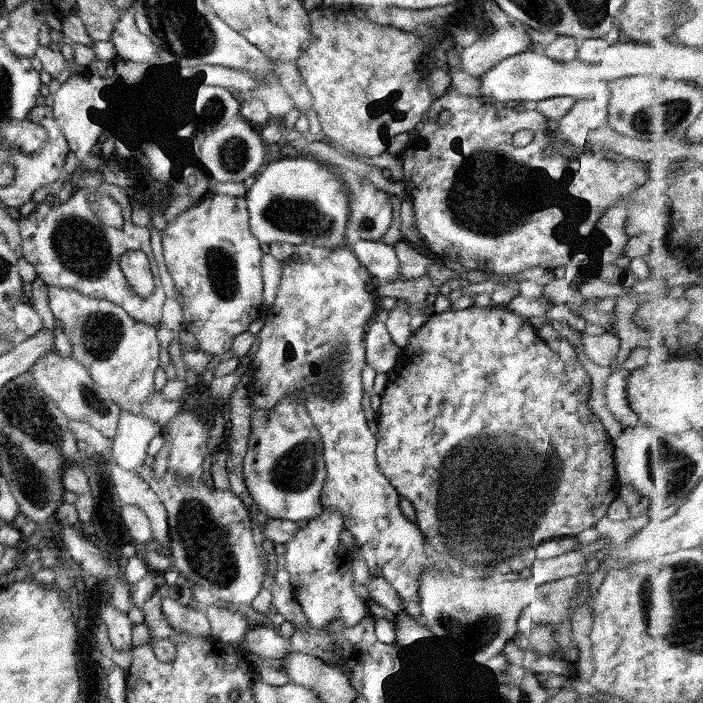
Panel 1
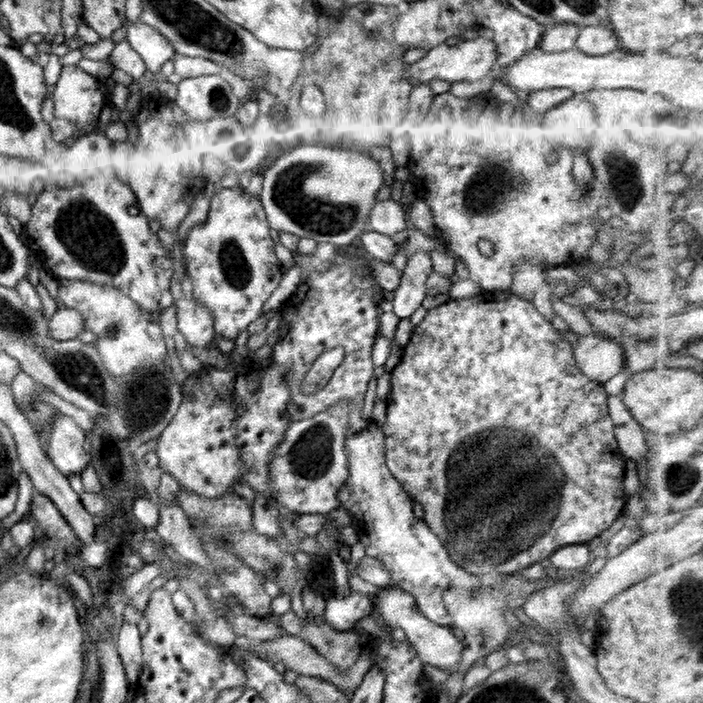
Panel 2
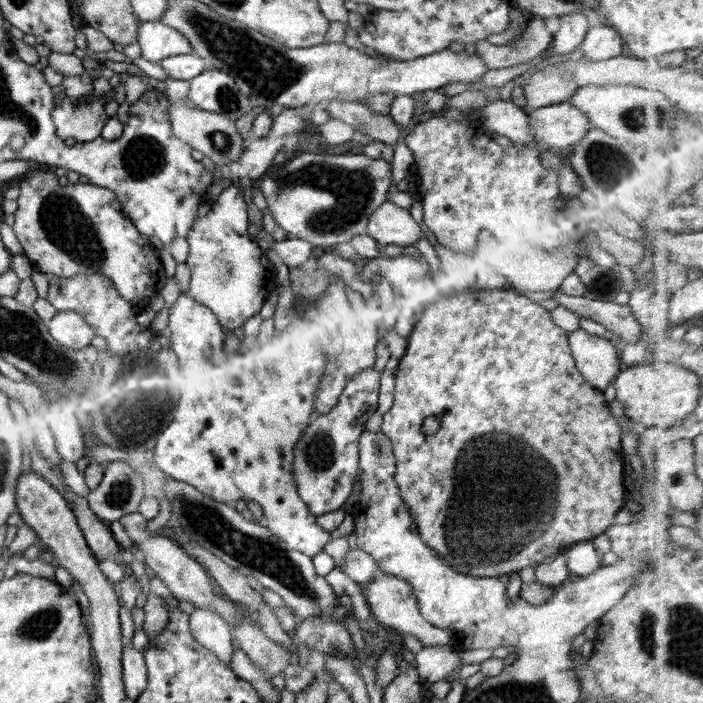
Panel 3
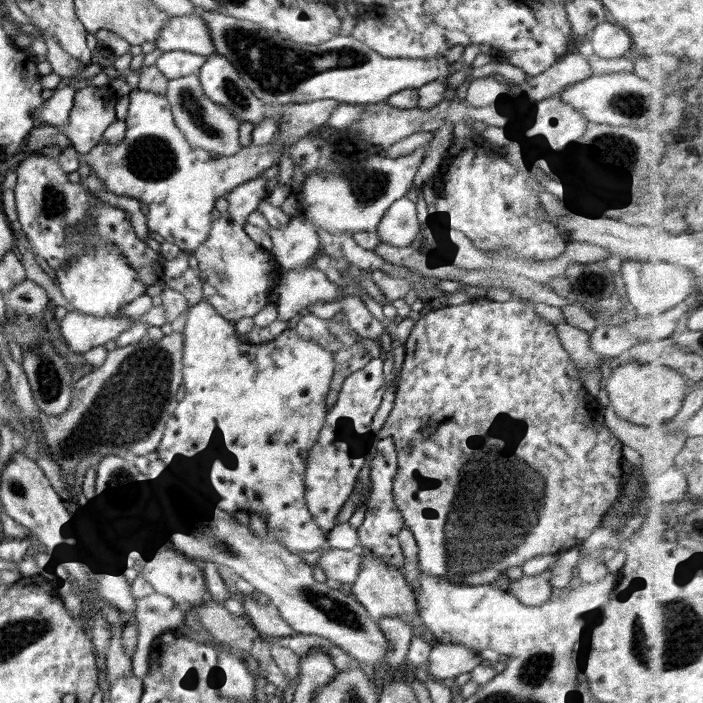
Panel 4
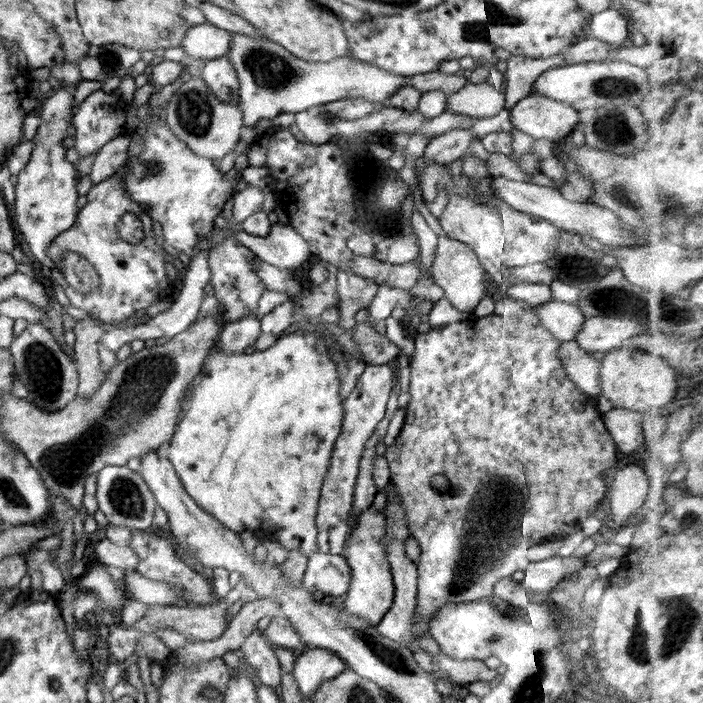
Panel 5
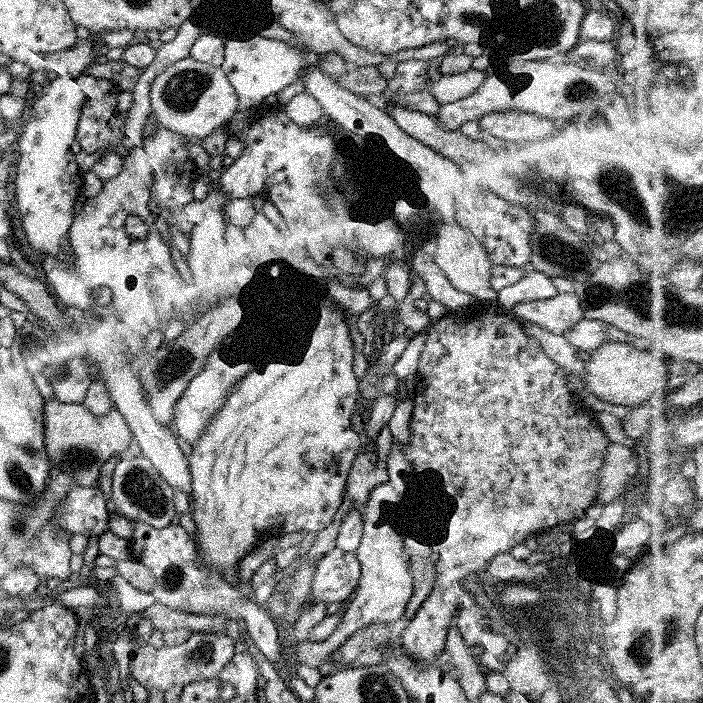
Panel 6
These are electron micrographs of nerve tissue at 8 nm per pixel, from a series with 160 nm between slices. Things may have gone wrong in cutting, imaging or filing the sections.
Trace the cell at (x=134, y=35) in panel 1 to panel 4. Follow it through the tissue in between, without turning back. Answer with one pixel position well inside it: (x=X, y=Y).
(x=191, y=34)

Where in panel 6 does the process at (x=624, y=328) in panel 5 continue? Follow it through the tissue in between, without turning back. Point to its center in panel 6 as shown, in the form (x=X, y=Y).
(x=586, y=336)

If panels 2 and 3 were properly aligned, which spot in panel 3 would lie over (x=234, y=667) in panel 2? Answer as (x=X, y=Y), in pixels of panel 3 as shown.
(x=233, y=665)

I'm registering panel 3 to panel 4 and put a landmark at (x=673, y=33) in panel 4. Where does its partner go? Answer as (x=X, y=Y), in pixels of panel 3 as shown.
(x=668, y=35)

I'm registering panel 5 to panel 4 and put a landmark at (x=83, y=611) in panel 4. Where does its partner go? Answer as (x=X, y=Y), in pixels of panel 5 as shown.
(x=84, y=621)

